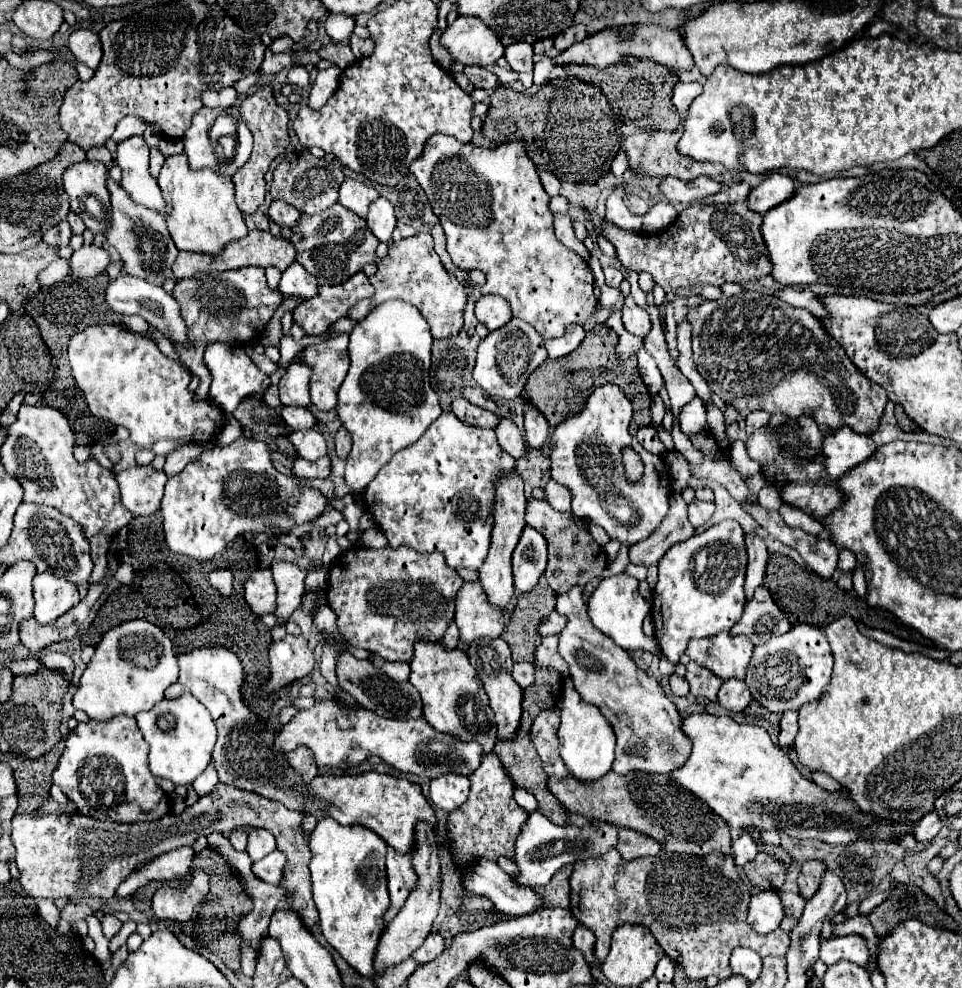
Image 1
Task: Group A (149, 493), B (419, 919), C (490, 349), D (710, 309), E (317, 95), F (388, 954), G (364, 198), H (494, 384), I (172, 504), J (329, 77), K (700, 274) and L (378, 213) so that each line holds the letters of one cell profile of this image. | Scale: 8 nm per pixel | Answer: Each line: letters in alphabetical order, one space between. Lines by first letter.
A
B F
C H
D
E J
G
I
K
L

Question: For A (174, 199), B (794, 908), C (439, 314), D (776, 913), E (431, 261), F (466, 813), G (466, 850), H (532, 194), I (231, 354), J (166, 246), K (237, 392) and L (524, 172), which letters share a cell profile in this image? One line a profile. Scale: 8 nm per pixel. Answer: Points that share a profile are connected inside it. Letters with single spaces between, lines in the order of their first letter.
A
B
C E
D
F G
H L
I K
J

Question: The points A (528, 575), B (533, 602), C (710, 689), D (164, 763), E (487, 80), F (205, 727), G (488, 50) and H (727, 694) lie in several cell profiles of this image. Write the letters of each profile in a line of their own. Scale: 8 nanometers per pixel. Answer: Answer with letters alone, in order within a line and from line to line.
A
B
C
D F
E
G
H

